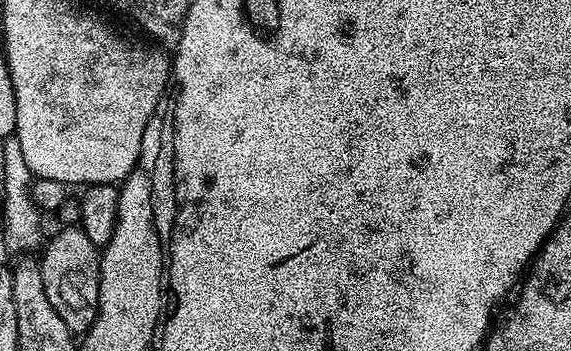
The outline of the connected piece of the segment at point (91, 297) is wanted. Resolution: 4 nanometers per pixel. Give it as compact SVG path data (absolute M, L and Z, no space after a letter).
M62 226L58 231L58 235L53 240L50 238L44 244L39 255L43 273L43 290L47 292L51 305L55 305L55 313L63 317L67 329L74 333L84 333L89 330L89 326L97 316L101 284L99 249L91 245L87 233L83 233L80 226Z

